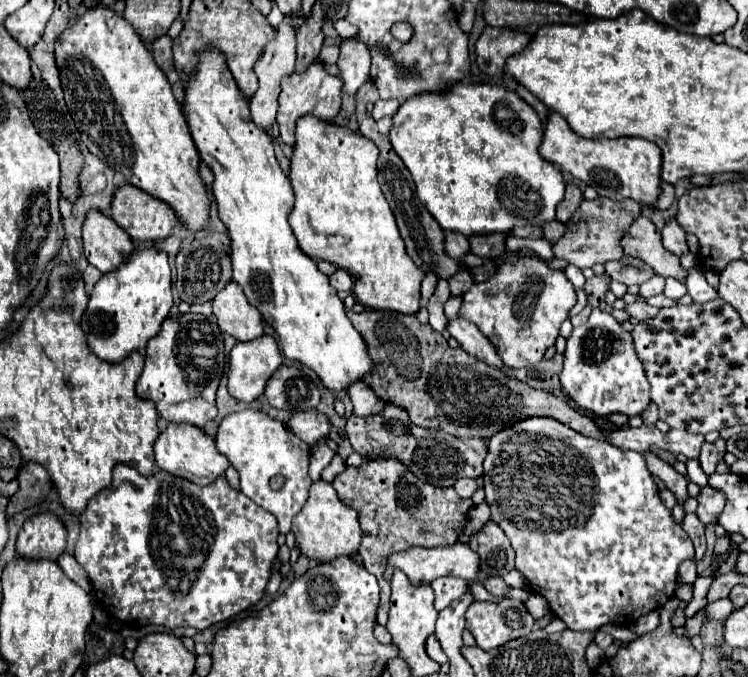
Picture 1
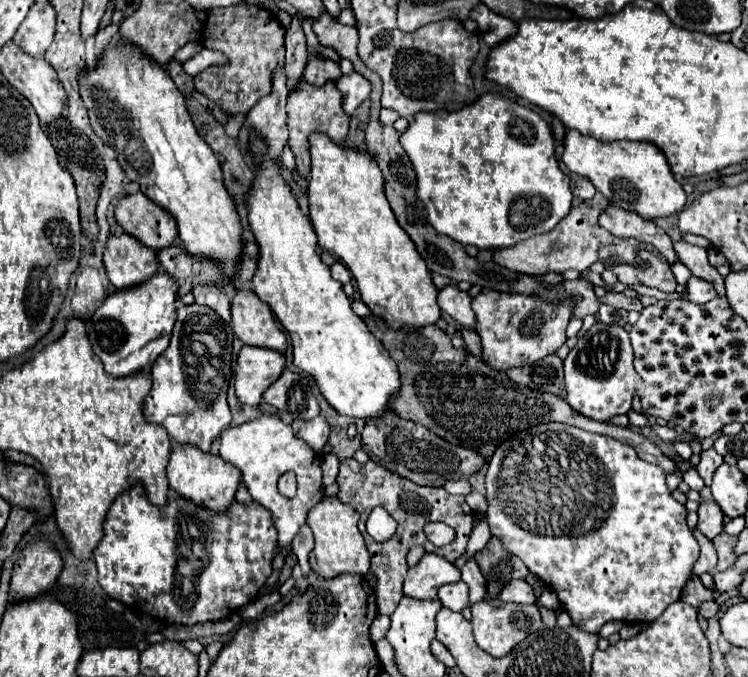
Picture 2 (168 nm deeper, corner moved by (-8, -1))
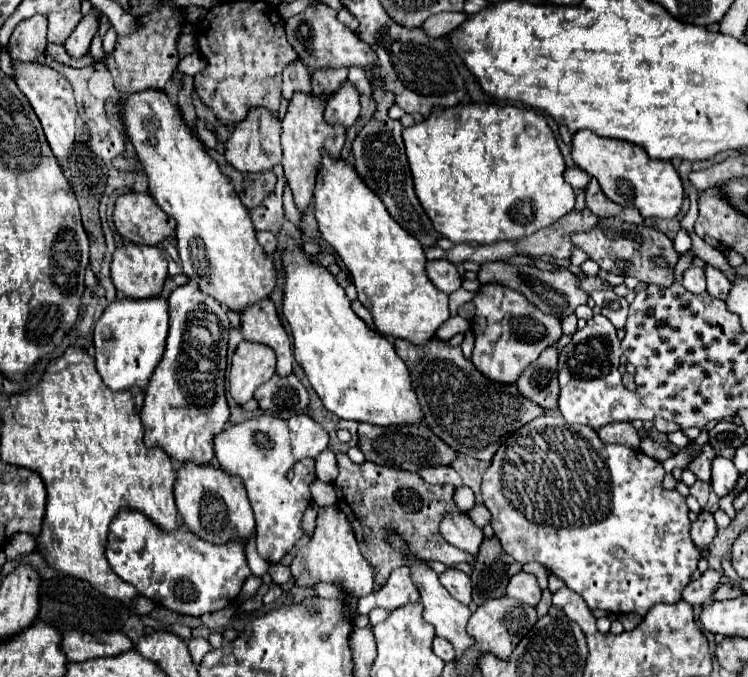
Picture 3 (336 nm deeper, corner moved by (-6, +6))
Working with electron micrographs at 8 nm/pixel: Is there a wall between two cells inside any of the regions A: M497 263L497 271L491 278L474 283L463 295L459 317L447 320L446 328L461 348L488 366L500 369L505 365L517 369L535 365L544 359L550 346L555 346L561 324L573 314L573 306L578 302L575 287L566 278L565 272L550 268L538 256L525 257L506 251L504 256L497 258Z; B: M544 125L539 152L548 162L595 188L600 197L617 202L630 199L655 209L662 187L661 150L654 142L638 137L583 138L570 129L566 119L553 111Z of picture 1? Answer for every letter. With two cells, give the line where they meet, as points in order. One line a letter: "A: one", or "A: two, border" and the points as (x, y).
A: two, border (459, 317), (468, 319), (480, 330), (495, 348), (497, 356), (504, 364)
B: one

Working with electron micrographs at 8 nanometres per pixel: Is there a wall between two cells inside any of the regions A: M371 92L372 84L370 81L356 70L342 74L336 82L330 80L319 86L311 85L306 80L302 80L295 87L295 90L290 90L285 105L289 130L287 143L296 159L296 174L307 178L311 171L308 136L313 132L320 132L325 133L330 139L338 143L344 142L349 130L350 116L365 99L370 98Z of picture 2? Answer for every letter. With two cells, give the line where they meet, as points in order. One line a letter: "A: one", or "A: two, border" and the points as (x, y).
A: two, border (335, 82), (335, 87), (340, 94), (343, 110), (349, 116)

